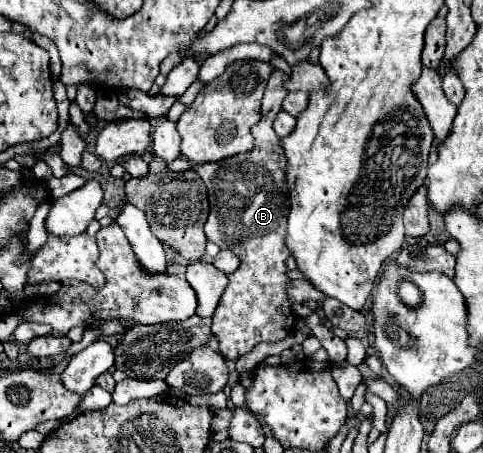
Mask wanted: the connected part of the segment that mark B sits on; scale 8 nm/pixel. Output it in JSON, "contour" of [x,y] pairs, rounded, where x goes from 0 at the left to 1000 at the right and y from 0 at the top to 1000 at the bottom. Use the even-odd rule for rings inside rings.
{"contour":[[[565,157],[553,179],[553,196],[545,210],[545,263],[540,263],[540,272],[532,272],[524,280],[528,320],[516,338],[474,347],[466,355],[449,355],[449,360],[420,360],[420,364],[404,369],[429,408],[433,448],[437,448],[433,483],[424,492],[424,519],[433,532],[449,536],[458,550],[478,550],[499,572],[495,594],[474,607],[470,642],[462,647],[462,656],[453,664],[453,678],[441,695],[441,717],[437,717],[437,735],[453,757],[453,779],[470,797],[491,797],[503,779],[520,775],[540,753],[557,753],[557,757],[582,753],[619,717],[619,704],[602,687],[598,611],[590,607],[590,603],[598,603],[590,576],[594,576],[594,567],[602,567],[602,554],[590,541],[594,470],[598,470],[598,426],[594,426],[594,400],[590,400],[590,382],[586,382],[590,347],[586,347],[582,311],[565,289],[565,263],[569,263],[573,245],[582,241],[582,223],[594,214],[594,196],[586,192],[590,174],[594,174],[594,166],[586,157]]]}

